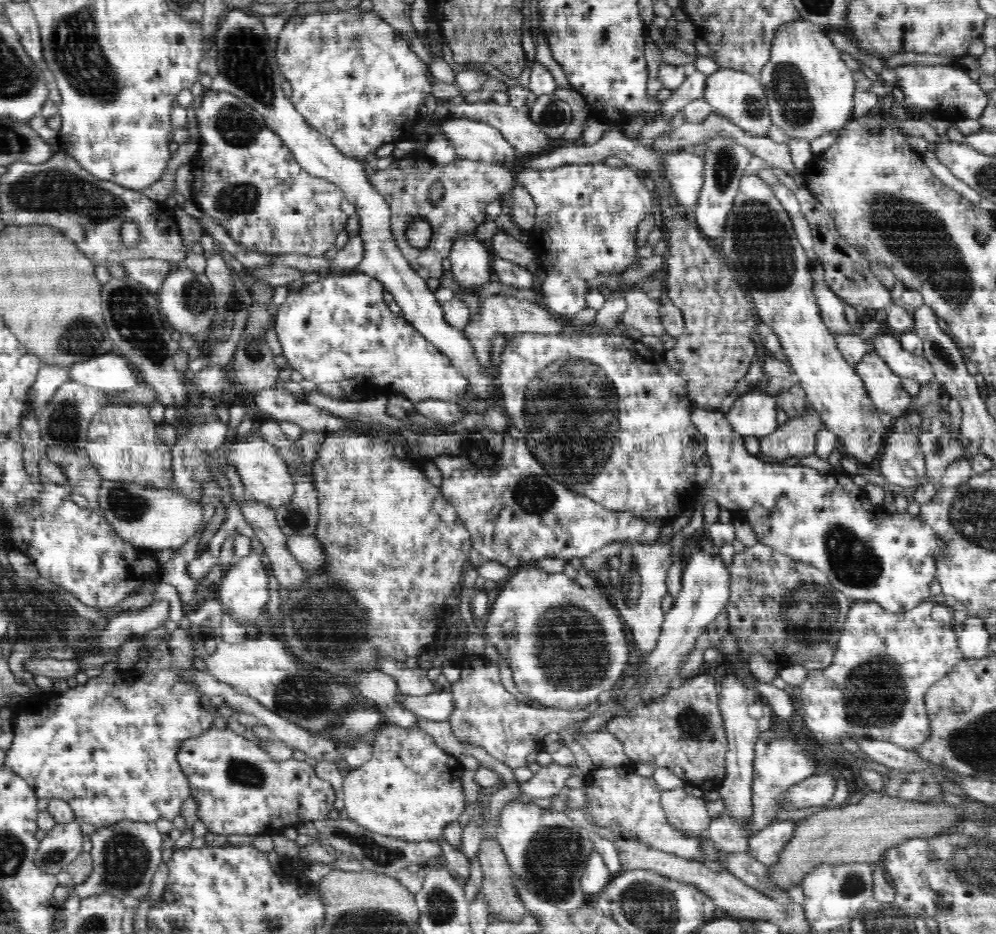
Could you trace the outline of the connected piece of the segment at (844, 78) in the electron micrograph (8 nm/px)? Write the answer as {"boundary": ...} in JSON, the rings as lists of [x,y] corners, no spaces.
{"boundary":[[[805,20],[780,25],[771,42],[769,61],[762,67],[761,82],[767,98],[767,105],[772,124],[783,128],[792,138],[809,140],[810,142],[825,132],[844,128],[852,118],[854,91],[856,82],[853,71],[840,57],[841,51],[834,47],[832,40],[826,35],[823,25],[809,23]]]}

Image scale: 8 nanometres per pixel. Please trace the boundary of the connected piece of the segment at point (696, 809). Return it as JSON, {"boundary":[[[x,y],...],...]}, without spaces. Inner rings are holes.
{"boundary":[[[681,788],[664,790],[660,805],[673,829],[689,837],[704,835],[713,820],[703,798],[695,798]]]}

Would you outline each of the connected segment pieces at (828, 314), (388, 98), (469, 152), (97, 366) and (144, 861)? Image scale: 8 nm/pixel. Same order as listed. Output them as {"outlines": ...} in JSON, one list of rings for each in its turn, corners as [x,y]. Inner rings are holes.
{"outlines":[[[[814,284],[814,301],[818,303],[818,309],[822,321],[834,334],[854,334],[857,330],[846,321],[844,302],[831,292],[824,284]]],[[[354,6],[350,10],[330,11],[326,13],[305,14],[292,16],[286,21],[281,32],[277,35],[277,47],[275,50],[277,65],[280,67],[282,77],[286,79],[292,87],[291,101],[295,104],[297,111],[306,119],[306,122],[330,139],[330,142],[337,146],[342,154],[350,158],[356,158],[363,161],[365,156],[374,153],[382,144],[388,142],[395,143],[398,140],[409,140],[414,136],[414,128],[419,123],[420,115],[418,106],[424,103],[431,93],[431,85],[434,82],[434,76],[429,70],[429,66],[410,50],[410,45],[402,38],[390,23],[384,22],[373,10],[370,13],[361,13],[359,6]]],[[[451,116],[438,128],[442,137],[454,145],[457,158],[496,164],[501,162],[508,166],[516,160],[515,148],[500,130],[485,122]]],[[[118,354],[96,356],[94,360],[78,362],[68,368],[69,378],[113,395],[118,390],[130,390],[139,384],[138,371]]],[[[120,821],[116,825],[98,827],[90,834],[91,859],[93,867],[90,876],[83,884],[75,886],[79,898],[110,895],[120,901],[125,896],[132,896],[139,901],[150,895],[150,887],[154,874],[158,872],[162,858],[162,833],[155,823]]]]}

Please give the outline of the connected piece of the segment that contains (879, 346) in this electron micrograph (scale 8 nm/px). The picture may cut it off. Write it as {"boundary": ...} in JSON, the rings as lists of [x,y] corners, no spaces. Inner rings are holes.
{"boundary":[[[893,334],[874,336],[875,353],[877,353],[888,364],[894,374],[902,378],[912,378],[921,386],[934,380],[935,374],[932,365],[926,358],[913,356],[904,350],[900,340],[896,340]]]}

